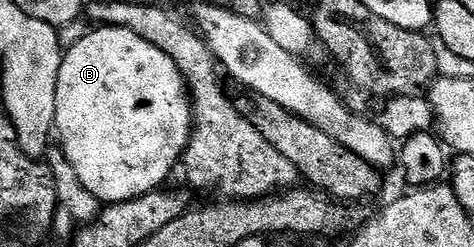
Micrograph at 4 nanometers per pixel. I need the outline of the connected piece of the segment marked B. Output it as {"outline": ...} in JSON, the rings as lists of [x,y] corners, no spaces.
{"outline":[[[96,27],[85,32],[84,38],[78,43],[67,46],[64,62],[58,71],[58,91],[56,92],[56,127],[55,132],[60,133],[59,148],[63,149],[70,167],[78,174],[78,179],[102,203],[115,203],[129,201],[135,197],[141,197],[147,193],[154,193],[165,184],[164,181],[172,173],[172,168],[181,164],[184,149],[192,139],[194,118],[192,116],[192,103],[184,77],[174,63],[174,59],[146,39],[142,35],[136,35],[129,29],[113,29],[111,27]]]}

